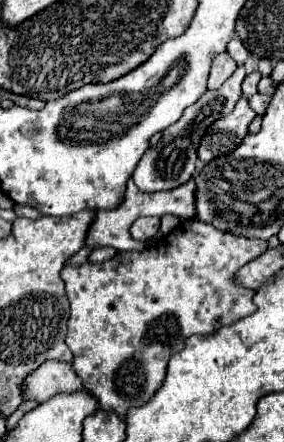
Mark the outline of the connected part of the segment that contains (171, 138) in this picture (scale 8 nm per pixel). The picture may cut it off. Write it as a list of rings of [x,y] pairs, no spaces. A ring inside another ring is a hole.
[[[238,67],[236,73],[216,91],[206,91],[196,103],[192,103],[190,107],[186,107],[186,111],[182,113],[182,119],[178,119],[178,123],[170,125],[164,135],[160,137],[160,141],[150,147],[146,151],[146,155],[142,155],[142,159],[138,161],[136,169],[134,169],[134,183],[136,187],[142,191],[142,193],[158,193],[158,191],[166,191],[166,189],[176,189],[180,185],[184,185],[196,171],[196,163],[198,163],[198,157],[196,157],[196,149],[198,149],[198,143],[200,143],[200,137],[204,135],[204,131],[220,117],[228,115],[236,101],[240,99],[242,91],[240,91],[240,85],[246,77],[246,71],[244,67]]]

